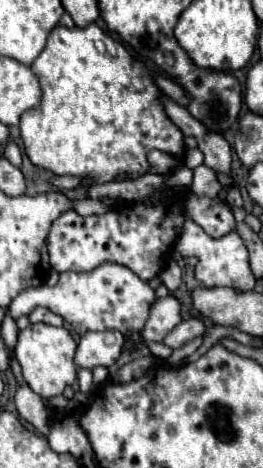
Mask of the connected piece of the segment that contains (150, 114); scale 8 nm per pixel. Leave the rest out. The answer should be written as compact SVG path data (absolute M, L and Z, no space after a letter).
M58 25L44 47L44 51L32 63L34 75L40 79L42 105L26 111L20 119L20 137L28 159L46 171L56 175L72 175L82 179L82 187L114 181L118 175L136 179L150 169L148 153L158 149L176 161L182 161L186 145L182 131L172 123L162 103L162 89L154 81L154 73L138 59L134 59L122 43L106 35L98 25L86 29L68 29Z

